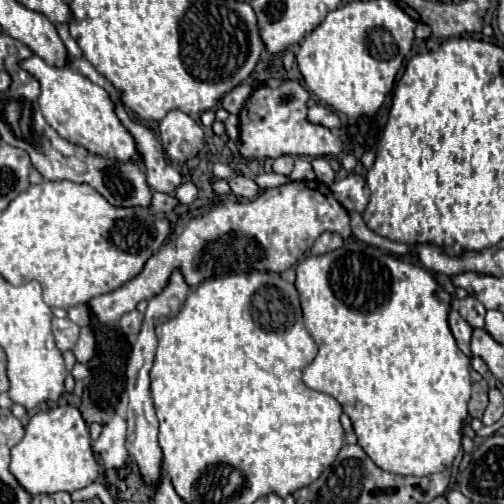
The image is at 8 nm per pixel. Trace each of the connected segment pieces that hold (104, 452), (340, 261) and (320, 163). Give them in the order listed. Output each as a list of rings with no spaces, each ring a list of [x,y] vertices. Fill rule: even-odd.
[[[112,415],[112,419],[102,427],[102,435],[94,443],[94,451],[100,455],[104,469],[120,469],[126,459],[126,421],[120,415]]]
[[[350,239],[340,249],[330,251],[326,255],[308,255],[306,259],[302,259],[296,267],[296,283],[294,285],[300,295],[300,305],[302,305],[302,313],[304,313],[304,327],[308,329],[308,333],[314,337],[314,341],[318,345],[318,355],[304,369],[304,383],[314,391],[322,391],[322,393],[332,395],[344,407],[344,413],[350,417],[354,433],[358,437],[358,445],[368,453],[368,457],[372,457],[372,461],[376,461],[376,465],[380,465],[380,469],[390,471],[390,473],[398,473],[398,475],[430,475],[430,473],[440,473],[448,465],[452,465],[454,457],[462,449],[462,443],[460,443],[462,423],[468,417],[466,407],[468,407],[470,385],[472,385],[470,359],[458,349],[456,339],[448,327],[448,313],[450,313],[452,295],[448,291],[444,291],[444,287],[436,281],[436,277],[430,271],[426,271],[424,267],[420,267],[404,257],[384,253],[382,249],[368,245],[364,241],[358,241],[358,239]]]
[[[316,157],[316,159],[312,159],[312,169],[314,169],[316,177],[318,177],[322,183],[332,185],[332,181],[334,181],[336,173],[332,171],[332,167],[330,167],[328,159],[324,159],[324,157]]]

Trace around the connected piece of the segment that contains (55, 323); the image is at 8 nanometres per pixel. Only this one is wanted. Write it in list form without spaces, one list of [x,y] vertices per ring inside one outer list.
[[[68,317],[66,319],[52,319],[52,333],[54,333],[54,339],[56,339],[56,345],[60,351],[68,351],[76,345],[78,341],[78,333],[80,333],[80,327],[76,323],[72,323]]]

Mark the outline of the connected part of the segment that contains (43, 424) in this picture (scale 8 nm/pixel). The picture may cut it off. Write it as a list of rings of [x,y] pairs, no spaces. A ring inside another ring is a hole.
[[[56,405],[34,413],[26,425],[24,439],[12,447],[10,473],[30,495],[56,491],[72,493],[94,483],[102,473],[102,467],[94,457],[88,425],[78,407]]]

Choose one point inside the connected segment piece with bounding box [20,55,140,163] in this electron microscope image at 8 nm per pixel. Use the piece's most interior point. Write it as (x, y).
(80, 111)

